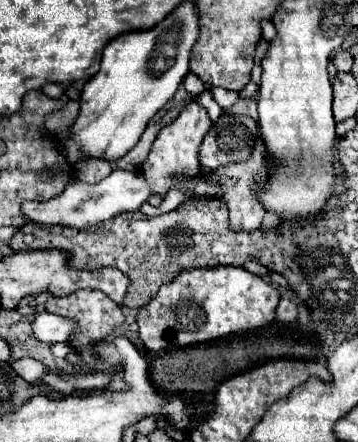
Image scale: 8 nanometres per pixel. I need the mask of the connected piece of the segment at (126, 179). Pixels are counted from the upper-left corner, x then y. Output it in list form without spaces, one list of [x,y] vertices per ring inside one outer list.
[[[113,170],[107,178],[103,178],[99,184],[85,184],[77,178],[69,180],[65,186],[63,194],[57,198],[51,198],[47,202],[23,202],[21,204],[21,214],[39,226],[73,226],[73,228],[87,228],[97,222],[105,222],[121,212],[135,212],[139,206],[147,200],[151,194],[149,182],[139,174],[139,172],[129,172],[129,170]]]

